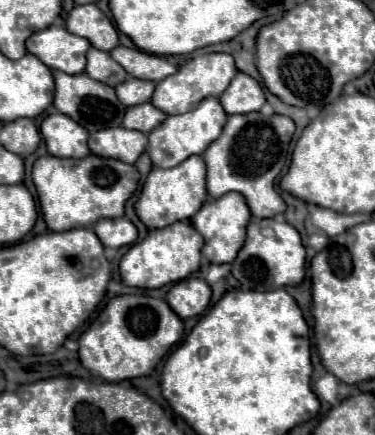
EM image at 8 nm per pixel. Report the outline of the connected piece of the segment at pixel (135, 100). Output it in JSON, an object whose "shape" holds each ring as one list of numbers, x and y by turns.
{"shape":[[127,78,119,86,115,86,117,98,125,106,137,106,143,102,149,102,155,90,155,82,151,80,141,80,141,78]]}

